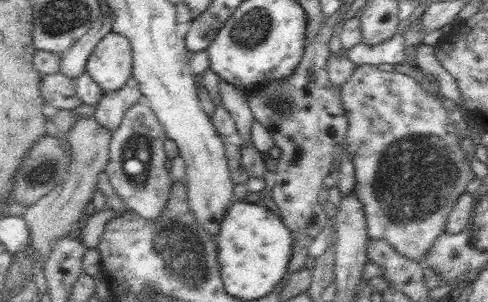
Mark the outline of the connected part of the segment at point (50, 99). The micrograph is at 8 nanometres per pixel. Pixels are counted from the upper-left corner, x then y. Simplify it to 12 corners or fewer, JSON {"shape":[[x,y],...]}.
{"shape":[[61,72],[42,76],[46,105],[75,110],[82,103],[74,80]]}

